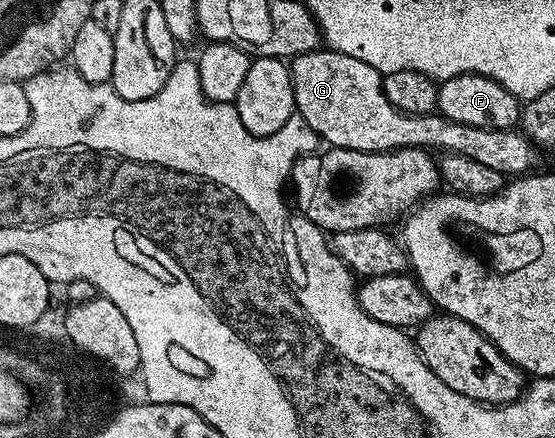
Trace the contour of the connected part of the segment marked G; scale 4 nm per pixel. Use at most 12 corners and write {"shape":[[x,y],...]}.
{"shape":[[319,47],[289,66],[297,116],[327,146],[442,149],[504,175],[539,168],[517,128],[388,103],[384,74]]}

